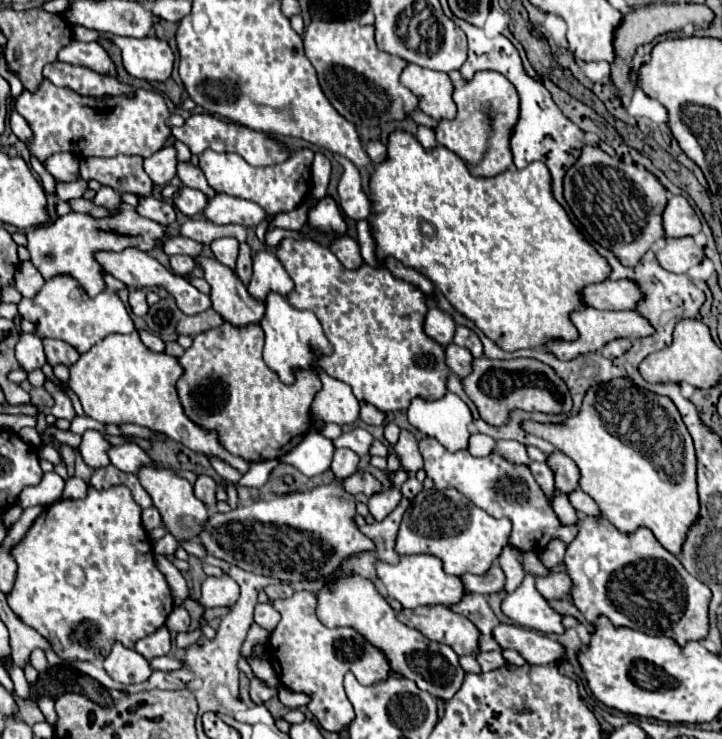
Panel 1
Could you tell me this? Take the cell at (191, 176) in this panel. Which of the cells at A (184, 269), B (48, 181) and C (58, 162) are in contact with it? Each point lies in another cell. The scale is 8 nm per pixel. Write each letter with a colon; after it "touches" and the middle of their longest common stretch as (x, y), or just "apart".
A: apart
B: apart
C: apart

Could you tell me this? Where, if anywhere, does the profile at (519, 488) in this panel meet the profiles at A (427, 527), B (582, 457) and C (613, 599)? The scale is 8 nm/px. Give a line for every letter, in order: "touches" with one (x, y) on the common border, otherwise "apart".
A: touches (480, 507)
B: apart
C: touches (576, 534)

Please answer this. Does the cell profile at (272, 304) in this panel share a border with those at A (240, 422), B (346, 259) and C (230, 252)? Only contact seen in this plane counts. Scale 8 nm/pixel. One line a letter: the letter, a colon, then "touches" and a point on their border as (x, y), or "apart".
A: touches (273, 369)
B: apart
C: apart

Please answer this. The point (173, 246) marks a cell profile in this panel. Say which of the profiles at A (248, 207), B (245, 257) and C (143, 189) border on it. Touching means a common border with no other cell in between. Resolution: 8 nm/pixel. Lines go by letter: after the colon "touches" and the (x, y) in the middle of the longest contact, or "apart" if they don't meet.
A: apart
B: apart
C: apart

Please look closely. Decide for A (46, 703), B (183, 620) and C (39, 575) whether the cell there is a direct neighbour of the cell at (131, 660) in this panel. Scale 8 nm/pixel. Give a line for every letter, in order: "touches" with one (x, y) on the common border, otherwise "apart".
A: apart
B: apart
C: touches (113, 645)

